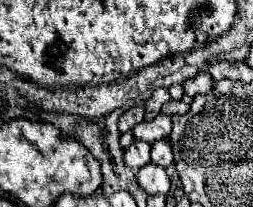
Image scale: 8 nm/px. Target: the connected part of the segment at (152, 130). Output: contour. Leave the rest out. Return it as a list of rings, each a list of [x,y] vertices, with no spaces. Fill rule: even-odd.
[[[157,115],[151,121],[141,121],[141,125],[133,127],[133,137],[153,143],[159,139],[167,139],[171,133],[171,117],[169,115]]]

